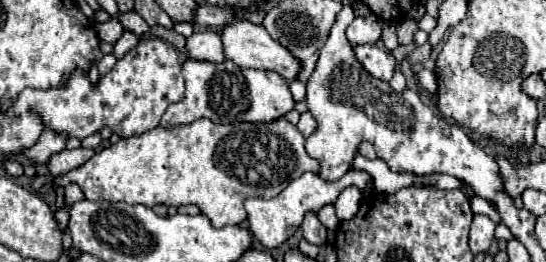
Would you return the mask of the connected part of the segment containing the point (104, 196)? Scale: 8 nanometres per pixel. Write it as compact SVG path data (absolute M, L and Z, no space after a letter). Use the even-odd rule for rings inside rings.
M197 119L189 125L179 125L173 129L155 127L153 131L145 131L141 135L133 135L127 139L119 139L111 147L95 153L87 163L69 171L67 175L58 176L53 183L44 185L40 192L46 194L55 185L65 187L69 183L77 183L87 199L91 201L125 201L125 203L141 203L153 207L157 203L163 205L197 205L203 215L207 215L213 227L225 225L241 225L247 215L243 209L245 199L249 197L275 197L279 195L289 181L297 179L305 171L319 173L321 165L317 159L309 157L305 151L305 137L291 125L287 119L277 119L273 123L237 123L237 125L215 125L209 119Z

